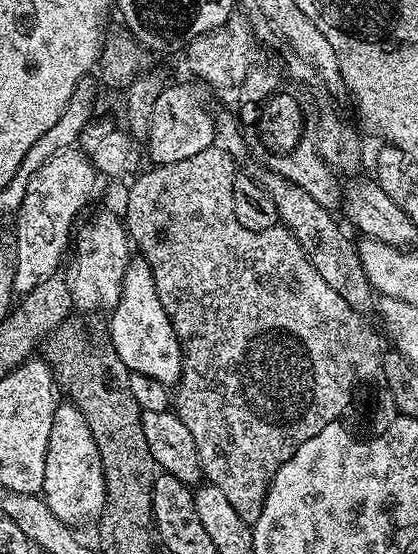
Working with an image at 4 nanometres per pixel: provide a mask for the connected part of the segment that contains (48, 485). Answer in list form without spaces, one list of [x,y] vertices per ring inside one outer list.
[[[69,400],[59,401],[54,410],[40,494],[48,508],[67,524],[93,523],[104,508],[106,489],[100,448],[96,448],[92,428],[88,428],[88,420],[84,420],[84,412],[80,412],[80,408],[76,408]]]

